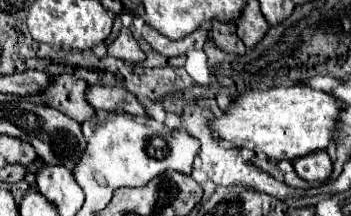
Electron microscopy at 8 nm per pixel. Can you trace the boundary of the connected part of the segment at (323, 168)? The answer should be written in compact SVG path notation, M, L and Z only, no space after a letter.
M320 151L316 155L308 155L308 159L296 159L294 169L300 179L304 181L318 181L324 183L330 179L332 173L332 159L326 151Z

